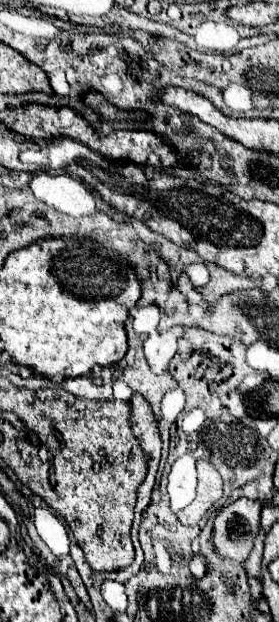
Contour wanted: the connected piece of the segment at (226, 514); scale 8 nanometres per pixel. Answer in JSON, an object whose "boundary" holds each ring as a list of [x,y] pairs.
{"boundary":[[[241,497],[221,507],[211,533],[213,549],[219,557],[245,565],[261,527],[261,503]]]}

